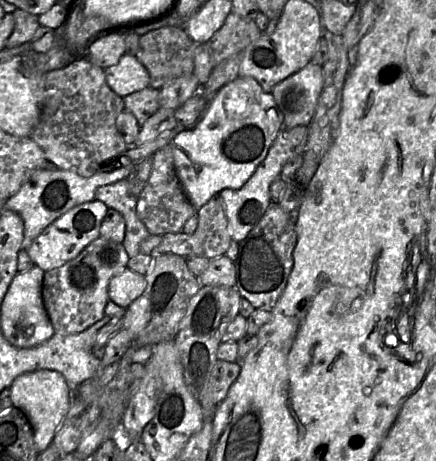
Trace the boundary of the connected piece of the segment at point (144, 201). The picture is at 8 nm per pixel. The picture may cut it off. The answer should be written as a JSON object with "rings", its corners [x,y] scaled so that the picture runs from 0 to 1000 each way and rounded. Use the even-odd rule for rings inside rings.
{"rings":[[[385,312],[349,336],[349,371],[342,390],[317,427],[314,466],[344,510],[378,510],[417,503],[424,482],[452,464],[452,453],[431,432],[399,362],[397,319]]]}

